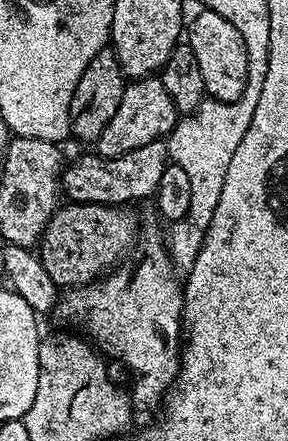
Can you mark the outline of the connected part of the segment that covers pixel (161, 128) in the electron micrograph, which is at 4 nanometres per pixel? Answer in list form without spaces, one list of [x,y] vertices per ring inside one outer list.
[[[149,76],[129,81],[122,92],[118,112],[114,112],[110,124],[106,124],[106,128],[102,128],[99,138],[95,139],[95,153],[102,158],[117,158],[151,142],[167,139],[172,129],[176,127],[177,121],[176,109],[160,77]]]

